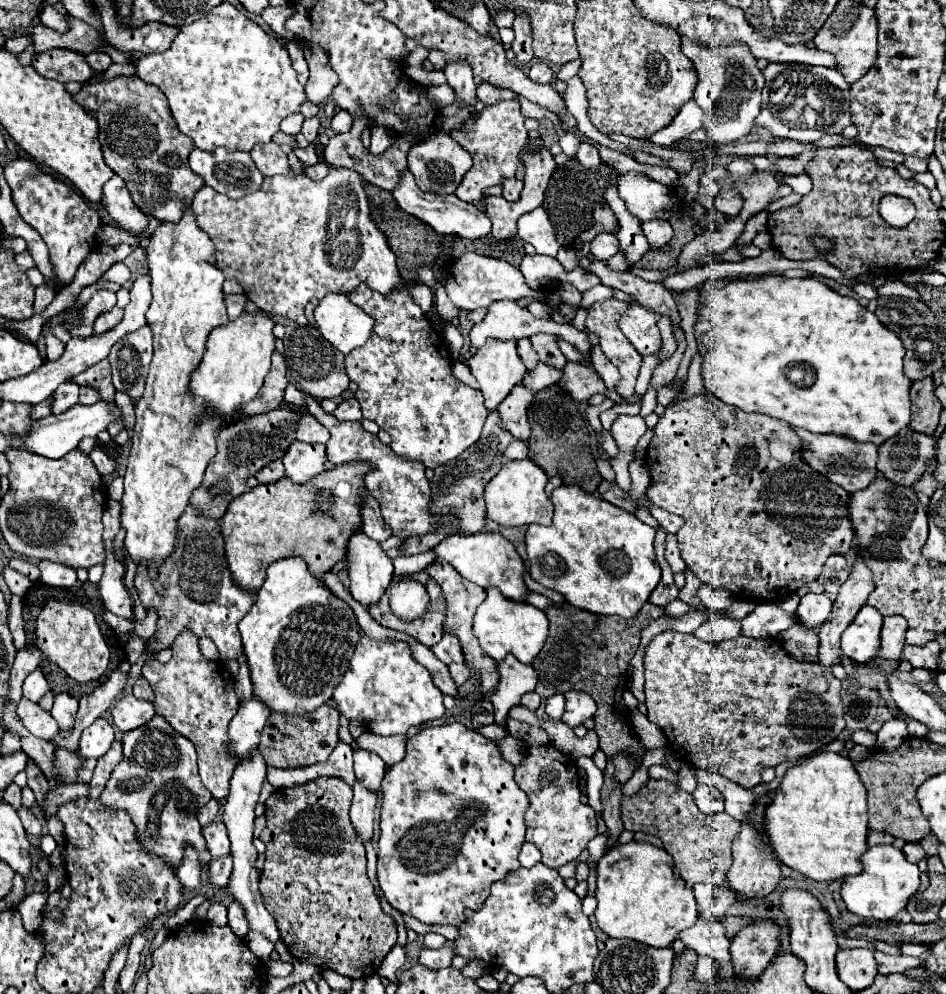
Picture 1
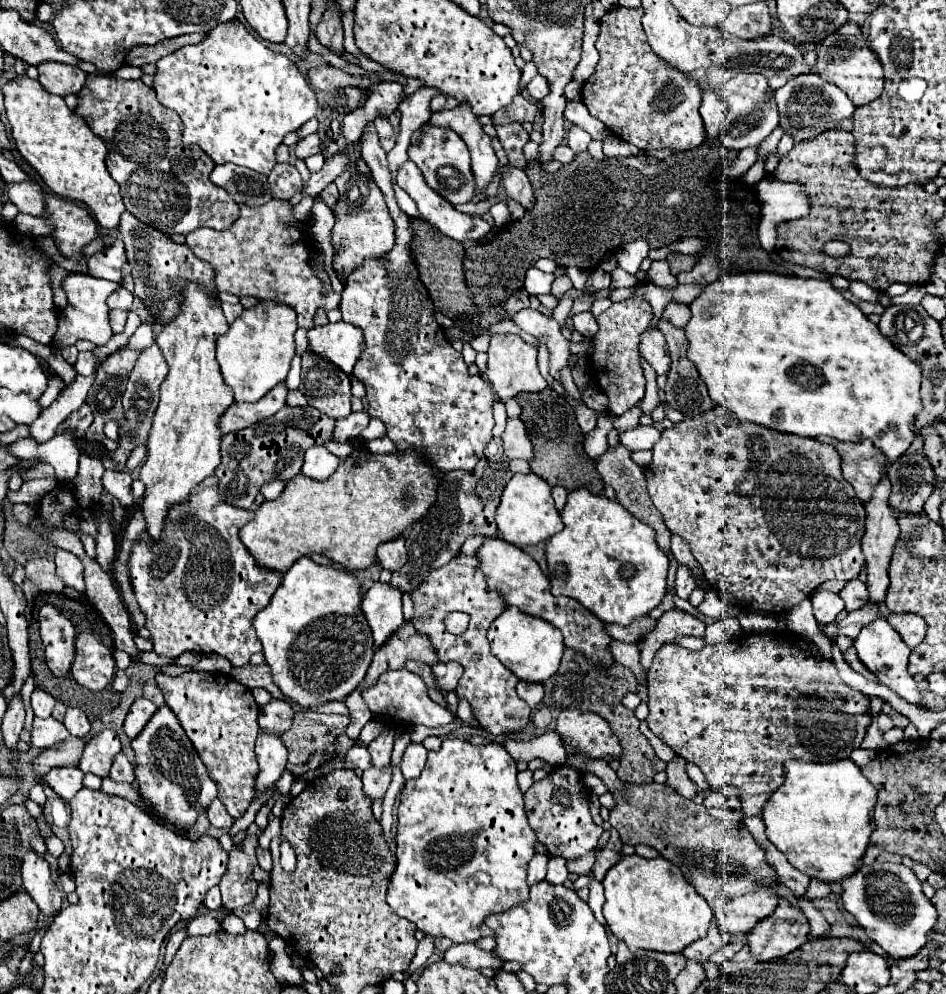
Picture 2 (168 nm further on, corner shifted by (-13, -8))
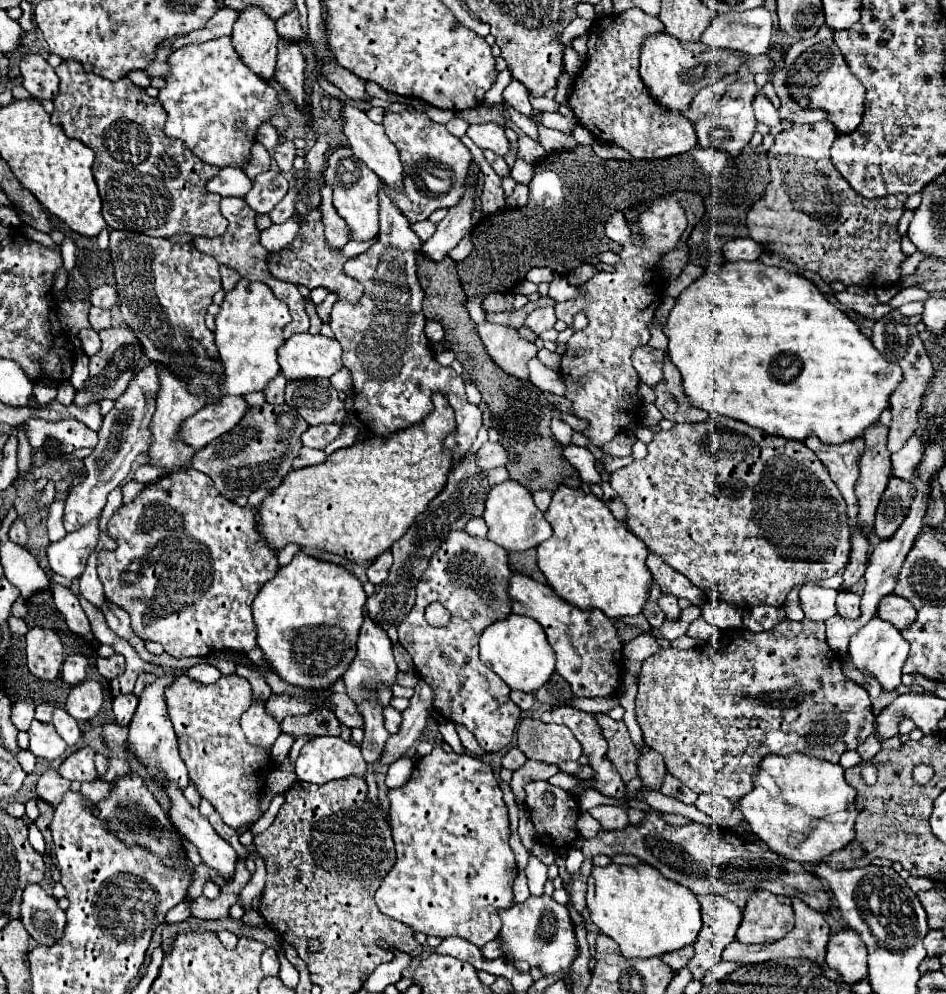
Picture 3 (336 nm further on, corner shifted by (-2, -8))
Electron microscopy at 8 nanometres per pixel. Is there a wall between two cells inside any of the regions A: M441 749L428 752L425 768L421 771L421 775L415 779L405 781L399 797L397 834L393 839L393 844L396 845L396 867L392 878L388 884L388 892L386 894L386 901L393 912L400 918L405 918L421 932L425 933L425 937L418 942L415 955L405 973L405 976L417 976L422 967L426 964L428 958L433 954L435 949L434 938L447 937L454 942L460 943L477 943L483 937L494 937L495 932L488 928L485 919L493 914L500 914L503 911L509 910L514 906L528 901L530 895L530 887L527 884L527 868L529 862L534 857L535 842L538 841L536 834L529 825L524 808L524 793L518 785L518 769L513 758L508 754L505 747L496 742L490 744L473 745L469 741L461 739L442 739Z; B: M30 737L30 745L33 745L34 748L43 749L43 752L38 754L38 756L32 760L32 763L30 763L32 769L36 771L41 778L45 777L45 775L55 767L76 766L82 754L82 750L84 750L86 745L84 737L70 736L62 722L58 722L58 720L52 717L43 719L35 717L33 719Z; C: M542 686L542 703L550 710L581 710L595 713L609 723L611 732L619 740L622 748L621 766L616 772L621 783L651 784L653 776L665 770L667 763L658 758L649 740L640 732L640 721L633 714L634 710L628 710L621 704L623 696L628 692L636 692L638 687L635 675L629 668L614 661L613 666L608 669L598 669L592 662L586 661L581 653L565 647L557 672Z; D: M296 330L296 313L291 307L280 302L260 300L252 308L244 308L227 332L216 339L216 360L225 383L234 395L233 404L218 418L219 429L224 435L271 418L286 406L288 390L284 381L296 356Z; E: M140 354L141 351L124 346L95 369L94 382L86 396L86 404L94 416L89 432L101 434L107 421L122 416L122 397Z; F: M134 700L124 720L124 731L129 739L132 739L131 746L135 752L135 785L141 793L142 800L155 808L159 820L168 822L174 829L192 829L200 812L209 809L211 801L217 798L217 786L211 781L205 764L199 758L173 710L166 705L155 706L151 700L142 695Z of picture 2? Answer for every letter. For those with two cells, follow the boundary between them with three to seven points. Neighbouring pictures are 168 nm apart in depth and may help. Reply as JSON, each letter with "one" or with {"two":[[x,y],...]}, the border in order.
{"A":"one","B":{"two":[[70,736],[54,746],[43,749]]},"C":"one","D":{"two":[[283,382],[281,381],[275,385],[255,401],[234,401]]},"E":"one","F":{"two":[[158,707],[146,723],[133,739]]}}

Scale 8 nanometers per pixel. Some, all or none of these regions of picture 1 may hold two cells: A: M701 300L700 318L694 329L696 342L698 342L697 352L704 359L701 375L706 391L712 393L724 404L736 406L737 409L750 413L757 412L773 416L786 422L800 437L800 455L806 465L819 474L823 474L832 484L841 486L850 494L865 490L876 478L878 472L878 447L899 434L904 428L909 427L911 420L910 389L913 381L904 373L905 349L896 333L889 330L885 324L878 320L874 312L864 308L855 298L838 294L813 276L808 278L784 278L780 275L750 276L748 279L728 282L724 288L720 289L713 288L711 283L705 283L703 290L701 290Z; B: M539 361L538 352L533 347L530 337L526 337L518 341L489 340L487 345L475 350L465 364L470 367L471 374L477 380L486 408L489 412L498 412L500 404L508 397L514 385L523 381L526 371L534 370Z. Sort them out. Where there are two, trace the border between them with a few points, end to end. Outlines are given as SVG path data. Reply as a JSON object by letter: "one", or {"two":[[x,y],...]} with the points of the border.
{"A":{"two":[[793,428],[800,427],[823,434],[834,433],[856,442],[871,442],[877,447]]},"B":{"two":[[517,341],[515,345],[516,353],[527,370]]}}

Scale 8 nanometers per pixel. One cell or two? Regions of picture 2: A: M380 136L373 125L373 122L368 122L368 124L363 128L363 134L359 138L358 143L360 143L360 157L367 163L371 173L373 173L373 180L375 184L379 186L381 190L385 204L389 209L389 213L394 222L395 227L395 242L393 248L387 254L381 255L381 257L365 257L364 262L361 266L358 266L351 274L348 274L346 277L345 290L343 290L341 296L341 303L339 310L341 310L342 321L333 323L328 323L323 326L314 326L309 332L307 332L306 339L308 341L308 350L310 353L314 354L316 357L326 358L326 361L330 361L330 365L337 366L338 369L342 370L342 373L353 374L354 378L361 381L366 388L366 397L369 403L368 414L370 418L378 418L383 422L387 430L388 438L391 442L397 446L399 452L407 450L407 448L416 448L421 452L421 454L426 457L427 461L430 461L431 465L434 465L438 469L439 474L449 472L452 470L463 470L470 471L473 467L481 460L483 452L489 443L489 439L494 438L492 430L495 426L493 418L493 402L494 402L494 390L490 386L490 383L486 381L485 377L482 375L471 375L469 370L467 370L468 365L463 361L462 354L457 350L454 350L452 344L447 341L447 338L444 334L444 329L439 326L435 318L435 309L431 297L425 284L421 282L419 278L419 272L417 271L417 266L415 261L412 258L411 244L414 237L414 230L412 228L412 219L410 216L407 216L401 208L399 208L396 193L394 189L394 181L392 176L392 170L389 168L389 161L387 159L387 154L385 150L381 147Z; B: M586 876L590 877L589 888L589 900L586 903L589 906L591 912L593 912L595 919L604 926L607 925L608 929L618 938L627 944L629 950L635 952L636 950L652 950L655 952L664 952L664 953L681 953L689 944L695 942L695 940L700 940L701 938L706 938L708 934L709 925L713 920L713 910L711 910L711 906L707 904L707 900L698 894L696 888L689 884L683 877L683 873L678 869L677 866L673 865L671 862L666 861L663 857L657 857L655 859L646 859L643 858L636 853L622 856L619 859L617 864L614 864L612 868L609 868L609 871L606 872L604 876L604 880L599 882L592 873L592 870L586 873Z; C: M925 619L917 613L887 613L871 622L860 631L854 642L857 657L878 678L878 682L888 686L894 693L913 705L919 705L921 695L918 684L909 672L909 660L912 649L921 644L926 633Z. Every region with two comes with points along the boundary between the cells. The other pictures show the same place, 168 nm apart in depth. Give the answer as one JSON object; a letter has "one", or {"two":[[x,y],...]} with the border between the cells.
{"A":{"two":[[341,321],[355,325],[361,330],[363,337],[363,349],[356,359],[352,372]]},"B":{"two":[[602,882],[601,885],[604,889],[602,915],[606,924]]},"C":{"two":[[885,615],[890,625],[912,648]]}}

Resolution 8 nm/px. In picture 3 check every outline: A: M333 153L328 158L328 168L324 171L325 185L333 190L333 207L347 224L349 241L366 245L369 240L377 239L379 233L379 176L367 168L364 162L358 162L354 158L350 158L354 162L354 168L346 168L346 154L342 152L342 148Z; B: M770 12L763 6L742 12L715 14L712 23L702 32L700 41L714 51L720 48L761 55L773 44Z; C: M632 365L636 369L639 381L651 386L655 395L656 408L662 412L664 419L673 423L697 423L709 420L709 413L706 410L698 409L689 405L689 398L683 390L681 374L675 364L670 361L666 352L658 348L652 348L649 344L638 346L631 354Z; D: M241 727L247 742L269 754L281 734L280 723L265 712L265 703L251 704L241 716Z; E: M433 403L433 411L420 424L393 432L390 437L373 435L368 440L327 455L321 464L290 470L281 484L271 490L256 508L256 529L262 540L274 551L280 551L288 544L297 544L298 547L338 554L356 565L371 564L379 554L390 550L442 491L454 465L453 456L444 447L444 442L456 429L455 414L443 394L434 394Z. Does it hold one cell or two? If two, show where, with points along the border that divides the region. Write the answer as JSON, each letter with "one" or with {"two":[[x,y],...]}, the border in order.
{"A":"one","B":"one","C":{"two":[[666,354],[662,359],[662,378],[652,387]]},"D":"one","E":"one"}

